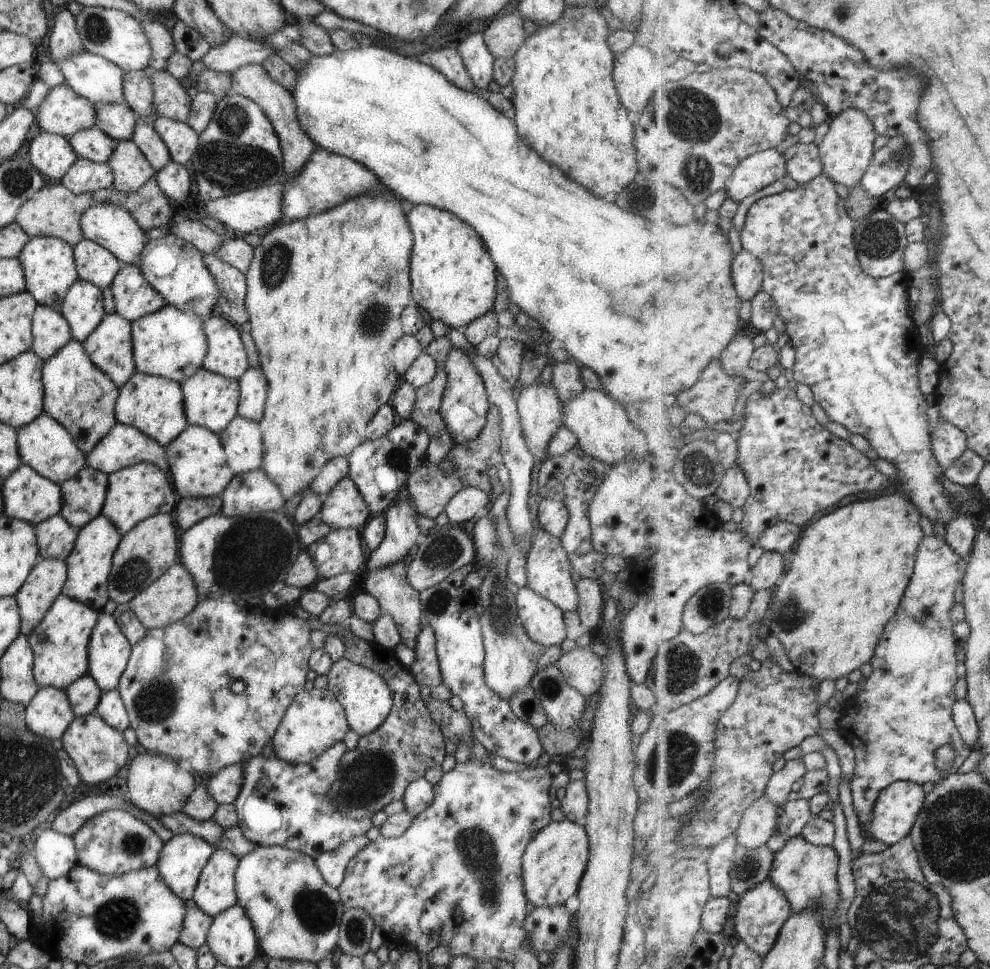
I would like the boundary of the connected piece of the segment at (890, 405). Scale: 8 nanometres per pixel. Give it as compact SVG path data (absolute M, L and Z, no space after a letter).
M821 174L806 184L800 184L795 190L785 190L781 194L770 195L755 202L747 214L743 232L740 232L742 249L751 252L761 264L763 264L763 285L762 291L767 292L779 308L779 313L786 324L786 333L789 342L796 349L796 361L792 368L794 380L797 383L808 385L814 394L814 401L824 409L825 413L834 421L844 427L850 434L856 434L866 439L871 448L875 450L881 459L894 463L894 468L898 470L896 480L899 481L904 489L905 496L914 502L919 508L922 516L927 516L931 522L942 522L943 525L949 524L958 514L957 505L953 503L950 495L946 495L943 482L939 478L943 475L943 469L939 466L938 458L935 457L932 448L932 437L930 430L930 400L921 392L919 388L919 362L921 362L924 345L920 334L920 327L917 327L912 318L911 308L907 307L905 300L909 296L908 271L901 270L897 274L885 278L872 277L859 261L858 249L855 245L856 222L850 218L847 212L846 200L839 197L833 181L825 174Z

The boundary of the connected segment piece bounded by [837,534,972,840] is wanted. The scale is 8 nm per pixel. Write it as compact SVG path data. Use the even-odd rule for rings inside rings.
M939 534L924 536L919 544L918 560L915 564L914 577L903 596L903 608L899 608L895 620L887 624L887 632L879 640L874 659L870 665L873 672L859 685L859 696L853 697L857 704L857 712L849 714L849 730L837 730L854 747L858 772L850 784L854 800L854 812L862 828L862 838L872 840L867 832L867 822L871 820L871 812L878 803L879 796L888 787L898 781L910 781L919 785L932 782L937 785L941 780L956 774L969 758L972 748L966 745L954 722L954 706L958 702L955 694L955 684L959 680L957 674L957 625L953 622L951 610L955 606L955 588L963 583L968 570L965 560L947 542L946 537ZM949 746L955 750L953 767L942 770L938 766L938 750Z

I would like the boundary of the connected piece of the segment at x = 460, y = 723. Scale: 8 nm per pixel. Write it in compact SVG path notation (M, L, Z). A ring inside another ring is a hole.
M429 699L426 710L429 710L431 719L441 730L443 739L456 742L463 742L467 746L472 746L471 742L471 723L462 710L453 710L447 701L435 701Z

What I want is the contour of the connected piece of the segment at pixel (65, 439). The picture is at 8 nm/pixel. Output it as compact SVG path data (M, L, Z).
M45 412L16 429L16 444L22 464L31 466L40 476L59 485L86 465L85 452L77 448L73 436Z

